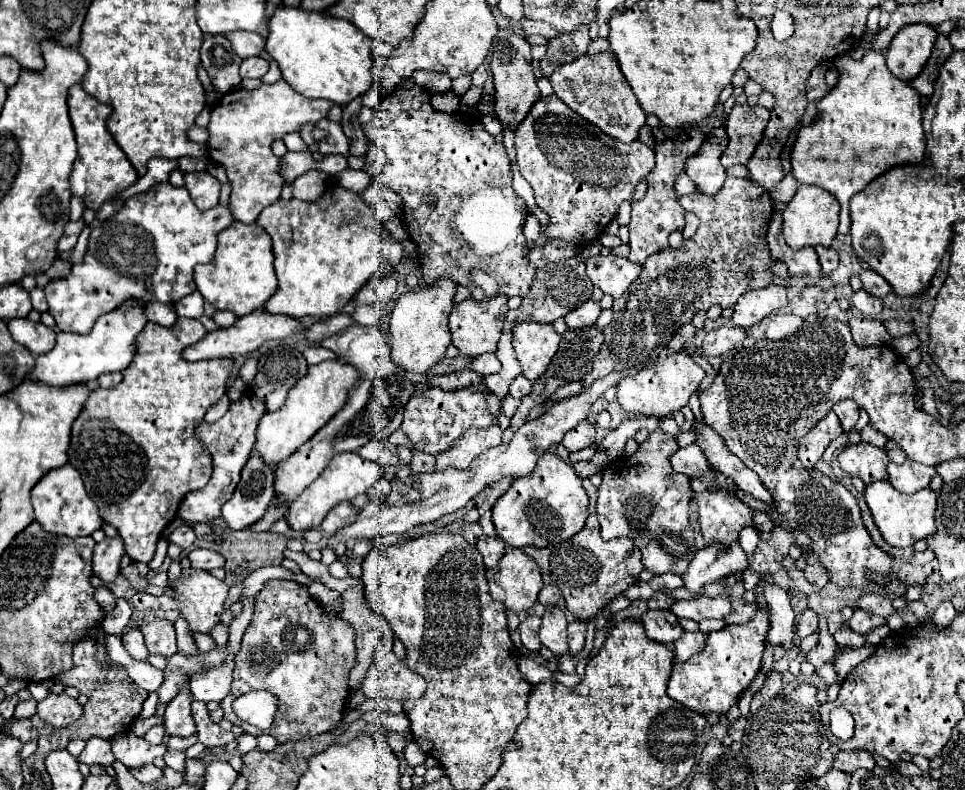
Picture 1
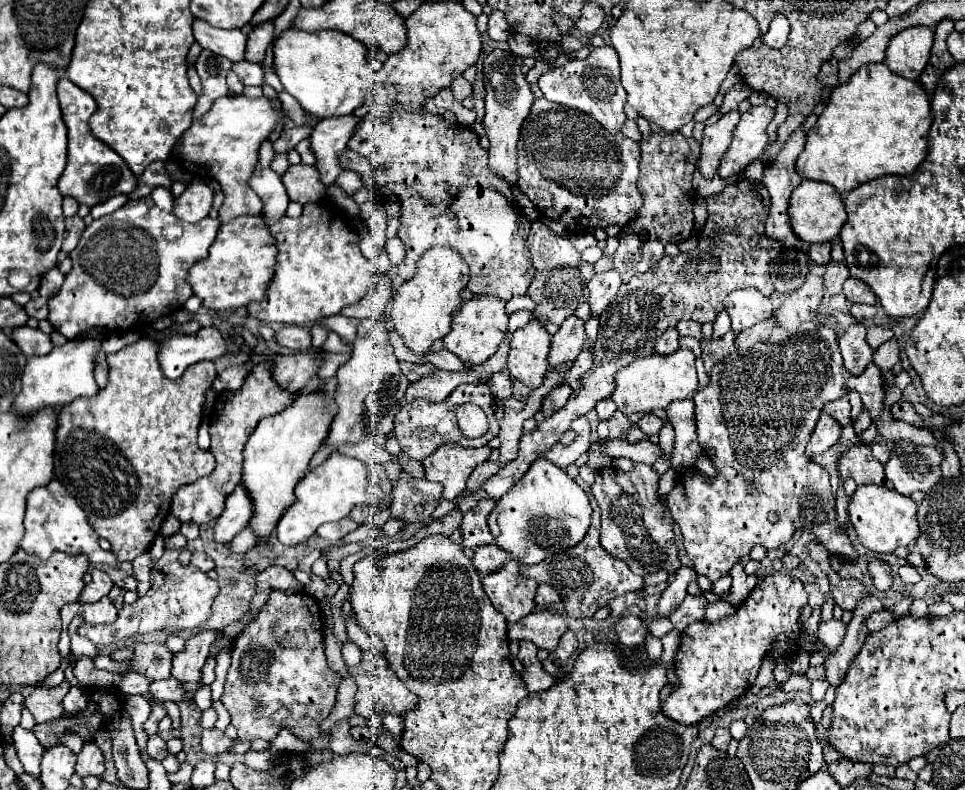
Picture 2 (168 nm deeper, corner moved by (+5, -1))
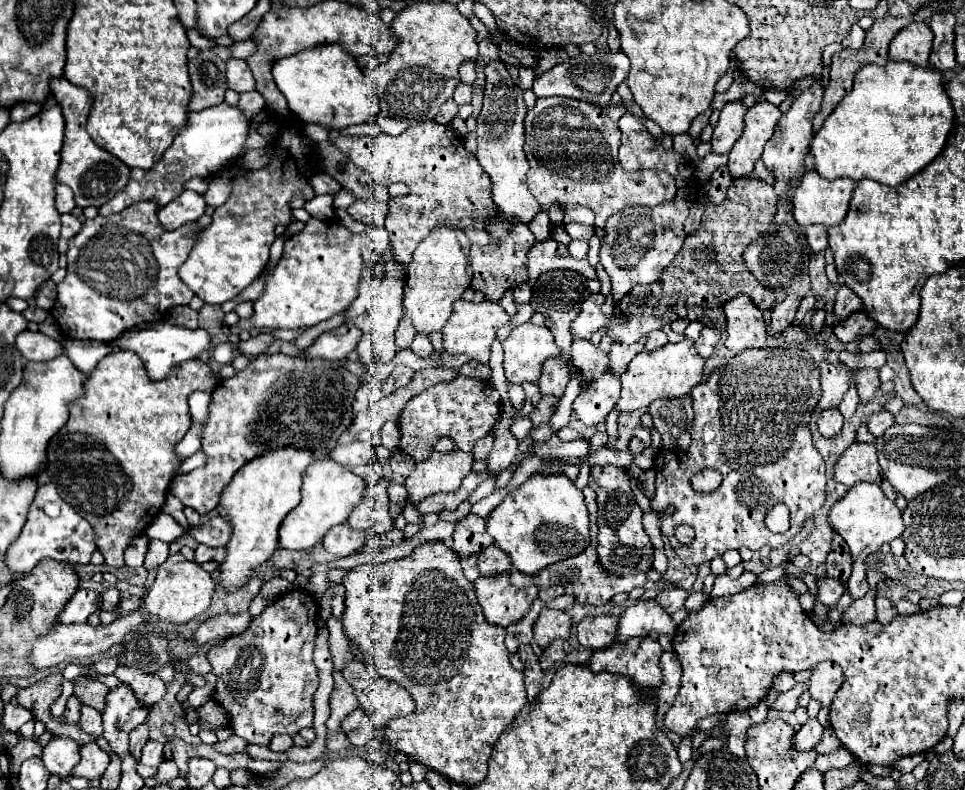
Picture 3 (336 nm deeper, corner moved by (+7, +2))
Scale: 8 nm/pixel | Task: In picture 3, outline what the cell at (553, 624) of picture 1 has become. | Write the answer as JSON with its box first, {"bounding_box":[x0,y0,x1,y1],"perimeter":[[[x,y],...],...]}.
{"bounding_box":[534,608,570,648],"perimeter":[[[544,608],[534,622],[534,642],[540,648],[546,648],[554,638],[570,636],[570,616],[562,610]]]}

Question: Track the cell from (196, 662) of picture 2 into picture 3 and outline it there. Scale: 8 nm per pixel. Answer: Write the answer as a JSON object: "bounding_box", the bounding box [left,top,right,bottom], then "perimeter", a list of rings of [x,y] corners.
{"bounding_box":[194,612,252,644],"perimeter":[[[240,612],[240,614],[220,614],[220,616],[214,616],[214,618],[208,618],[206,622],[200,624],[198,632],[194,634],[194,640],[196,644],[208,644],[212,642],[214,638],[228,638],[232,636],[234,632],[236,634],[242,634],[248,626],[250,626],[250,620],[252,616],[248,612]]]}

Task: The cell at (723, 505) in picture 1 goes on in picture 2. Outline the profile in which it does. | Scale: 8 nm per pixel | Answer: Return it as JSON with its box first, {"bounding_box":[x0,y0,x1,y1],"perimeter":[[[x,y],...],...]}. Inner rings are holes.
{"bounding_box":[668,265,936,581],"perimeter":[[[810,265],[810,273],[806,275],[806,283],[786,297],[782,307],[774,313],[776,327],[772,335],[782,335],[782,341],[774,341],[772,337],[764,343],[756,343],[750,351],[734,351],[722,361],[718,361],[710,371],[710,385],[694,395],[696,405],[696,429],[698,441],[704,451],[712,455],[714,465],[718,467],[716,477],[706,477],[702,473],[684,473],[668,493],[668,507],[672,511],[674,521],[680,525],[684,535],[684,547],[688,557],[692,559],[694,571],[698,575],[708,577],[710,581],[718,581],[724,577],[730,567],[744,555],[750,553],[752,545],[760,543],[768,551],[776,549],[790,541],[796,529],[806,529],[816,535],[816,539],[832,553],[844,559],[858,559],[858,551],[854,549],[850,537],[836,521],[836,497],[830,489],[828,473],[812,463],[806,455],[806,443],[820,419],[822,407],[830,401],[846,397],[850,391],[858,391],[862,403],[866,405],[872,421],[876,423],[878,435],[890,443],[896,441],[912,441],[916,445],[936,445],[936,437],[930,429],[914,427],[906,421],[894,419],[892,409],[884,403],[884,379],[882,369],[870,363],[864,373],[852,375],[844,367],[838,337],[830,327],[816,325],[812,331],[804,331],[802,325],[810,323],[818,315],[818,307],[822,301],[822,275],[824,267]],[[768,513],[776,513],[778,521],[770,523]]]}

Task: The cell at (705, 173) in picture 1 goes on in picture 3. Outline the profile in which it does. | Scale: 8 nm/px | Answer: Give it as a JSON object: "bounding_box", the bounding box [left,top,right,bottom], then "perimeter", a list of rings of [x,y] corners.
{"bounding_box":[712,100,746,154],"perimeter":[[[742,100],[728,102],[722,108],[720,122],[714,128],[714,136],[712,136],[712,152],[728,154],[732,150],[734,142],[742,136],[744,114],[746,114],[746,106],[742,104]]]}

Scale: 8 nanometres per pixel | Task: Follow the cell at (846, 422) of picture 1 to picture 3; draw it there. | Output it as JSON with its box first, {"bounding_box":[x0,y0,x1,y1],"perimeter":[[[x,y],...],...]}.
{"bounding_box":[818,361,852,410],"perimeter":[[[826,361],[821,362],[820,388],[822,388],[822,396],[820,396],[818,406],[822,410],[836,408],[850,388],[850,378],[852,378],[852,372],[846,366],[842,364],[835,366]]]}

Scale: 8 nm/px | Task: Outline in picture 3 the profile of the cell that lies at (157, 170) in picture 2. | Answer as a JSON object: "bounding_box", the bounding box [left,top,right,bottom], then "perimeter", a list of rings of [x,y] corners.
{"bounding_box":[98,104,250,216],"perimeter":[[[220,104],[216,108],[206,108],[204,112],[190,112],[186,126],[176,134],[172,146],[164,152],[162,160],[156,162],[150,170],[132,168],[130,180],[110,202],[98,208],[100,216],[110,216],[122,212],[130,204],[140,200],[154,200],[160,208],[178,198],[184,192],[184,182],[190,178],[208,178],[224,170],[232,160],[244,154],[244,142],[248,138],[250,124],[238,108]]]}

